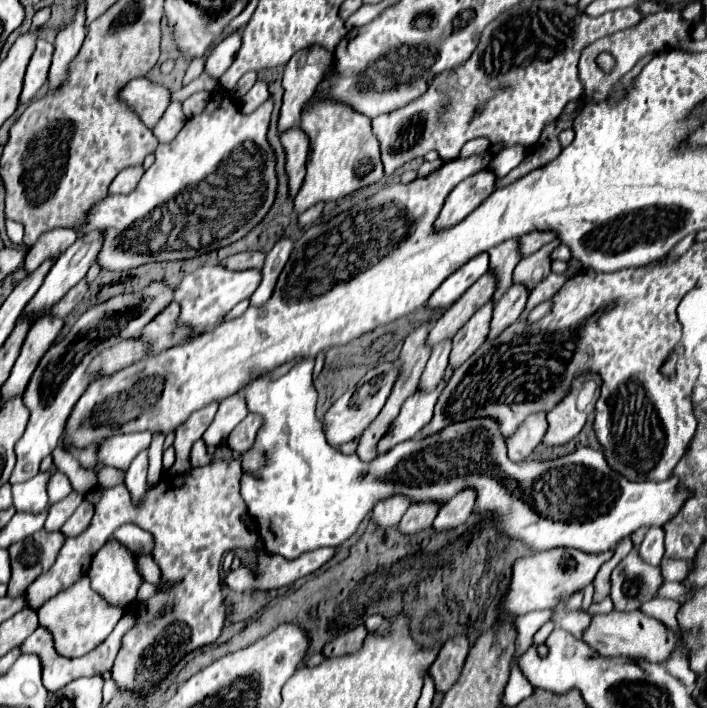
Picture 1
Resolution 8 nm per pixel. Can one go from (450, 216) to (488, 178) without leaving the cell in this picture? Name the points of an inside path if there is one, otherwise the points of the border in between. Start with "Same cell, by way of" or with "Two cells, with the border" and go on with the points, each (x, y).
Same cell, by way of (473, 198)

